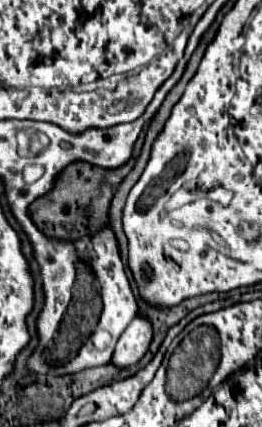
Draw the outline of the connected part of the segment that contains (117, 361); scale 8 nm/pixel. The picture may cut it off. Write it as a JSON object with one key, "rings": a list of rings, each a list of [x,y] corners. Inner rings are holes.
{"rings":[[[136,316],[132,324],[126,328],[124,336],[118,340],[116,352],[112,356],[112,364],[118,370],[138,364],[140,358],[146,354],[150,340],[152,340],[152,326],[142,316]]]}

